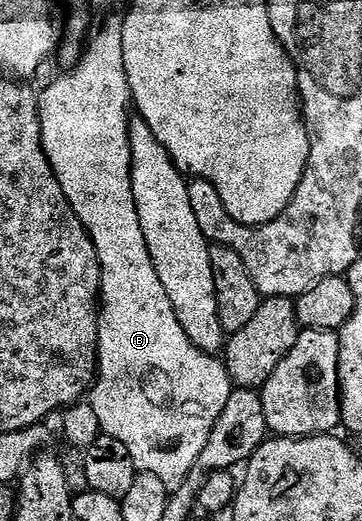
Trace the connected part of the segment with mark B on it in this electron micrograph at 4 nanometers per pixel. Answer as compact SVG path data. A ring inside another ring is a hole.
M112 17L100 29L100 34L91 38L90 44L85 48L80 64L71 70L69 77L61 81L52 81L38 93L40 103L40 138L46 159L62 187L62 195L70 203L74 215L86 227L88 237L94 243L100 260L100 326L98 327L98 372L95 382L90 390L90 404L98 414L100 432L105 437L118 439L130 451L130 459L134 459L134 467L141 473L149 473L166 483L168 490L180 488L181 483L190 475L198 455L202 455L202 447L210 439L210 431L214 431L214 423L222 415L222 407L226 407L226 399L230 399L234 388L230 375L226 371L223 360L211 353L203 353L186 335L182 323L178 323L178 315L174 315L174 307L170 307L170 299L166 296L166 287L162 287L162 279L158 279L158 271L154 271L154 263L150 259L150 251L146 247L146 239L142 235L142 227L138 219L138 207L134 203L134 187L132 186L132 156L130 155L130 131L128 123L130 110L133 108L130 83L126 79L126 55L122 52L122 33L124 31L124 17Z

